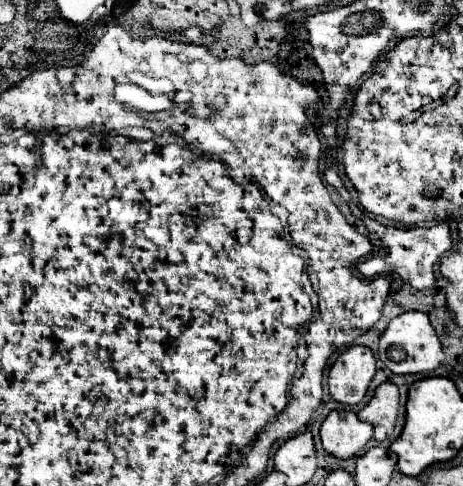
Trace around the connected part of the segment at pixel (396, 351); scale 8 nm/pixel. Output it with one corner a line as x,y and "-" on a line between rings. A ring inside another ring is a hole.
407,311
391,319
379,339
379,359
395,375
427,373
427,371
437,369
443,361
443,349
441,349
435,329
429,323
429,317
421,311

